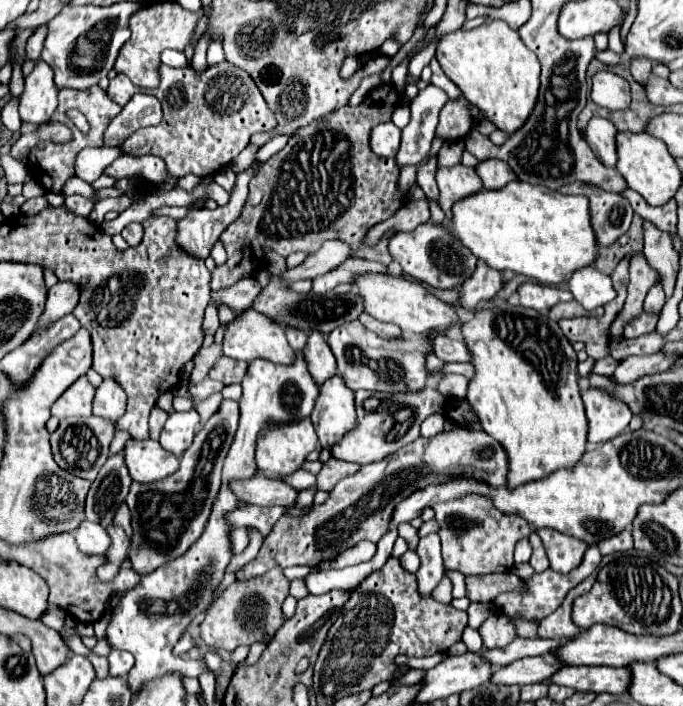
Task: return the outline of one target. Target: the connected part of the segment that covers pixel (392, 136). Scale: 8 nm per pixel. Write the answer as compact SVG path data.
M392 123L376 125L370 133L370 149L378 157L396 157L396 149L400 147L400 129Z

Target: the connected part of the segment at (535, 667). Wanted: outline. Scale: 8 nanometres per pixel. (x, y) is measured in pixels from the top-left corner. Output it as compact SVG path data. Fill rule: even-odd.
M544 653L538 657L524 657L518 659L506 667L500 667L492 675L492 683L502 683L502 685L530 685L530 683L542 683L552 673L562 669L560 661L556 661L554 653Z

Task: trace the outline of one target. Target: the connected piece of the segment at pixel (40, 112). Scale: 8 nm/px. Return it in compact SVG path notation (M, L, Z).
M38 61L34 71L26 77L24 93L20 97L20 119L32 125L44 125L56 111L58 89L52 79L52 67Z

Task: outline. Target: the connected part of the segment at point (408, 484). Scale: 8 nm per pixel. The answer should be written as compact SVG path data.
M456 427L430 439L418 437L416 441L404 445L404 449L398 449L380 461L362 465L354 475L344 477L330 491L328 501L324 505L314 505L308 515L280 517L270 535L264 539L258 557L238 573L238 579L264 575L272 567L314 567L318 561L332 559L342 549L354 547L364 539L376 543L388 529L394 507L410 493L426 485L438 485L450 477L472 477L476 481L484 481L486 485L502 487L506 483L506 473L508 461L504 449L484 431L466 431Z

